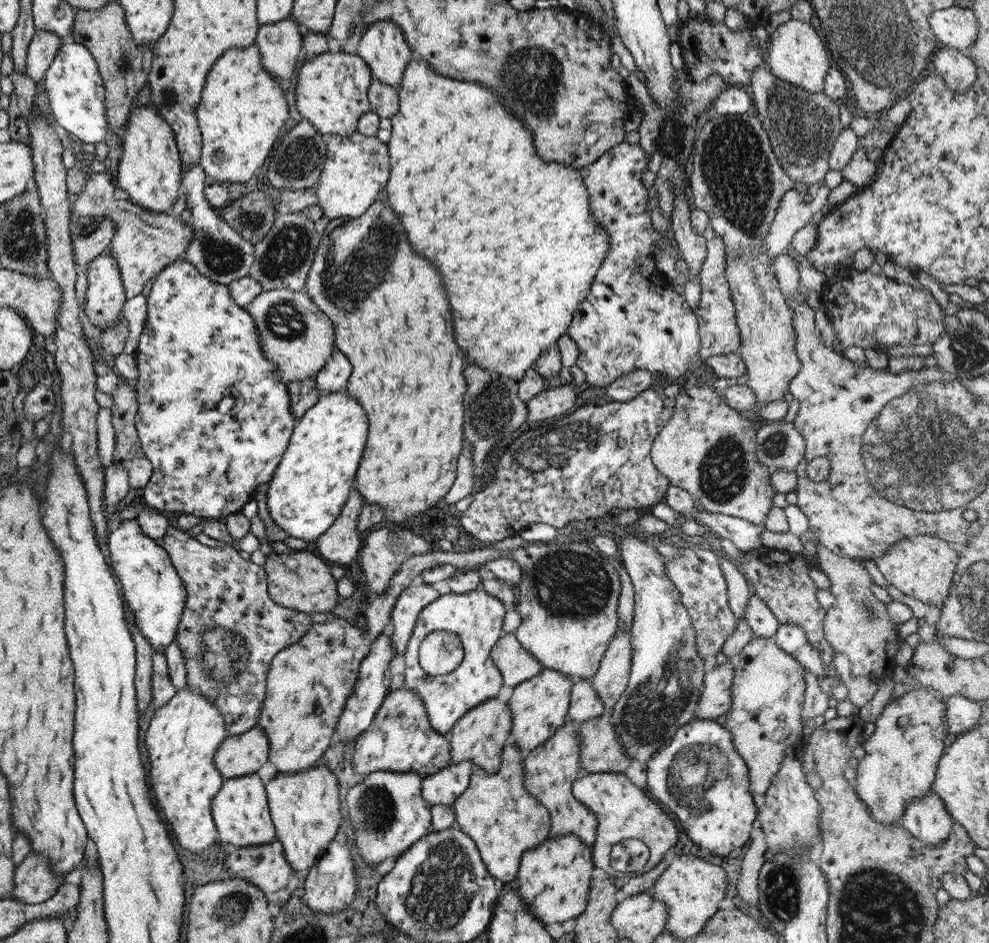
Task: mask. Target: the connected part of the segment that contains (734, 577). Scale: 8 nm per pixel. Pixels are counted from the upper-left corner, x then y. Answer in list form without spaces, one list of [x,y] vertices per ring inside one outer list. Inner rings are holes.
[[[719,557],[719,566],[723,579],[726,583],[726,597],[729,608],[732,610],[735,618],[743,617],[743,609],[751,592],[751,587],[748,585],[741,571],[737,571],[734,564],[727,561],[725,557]]]

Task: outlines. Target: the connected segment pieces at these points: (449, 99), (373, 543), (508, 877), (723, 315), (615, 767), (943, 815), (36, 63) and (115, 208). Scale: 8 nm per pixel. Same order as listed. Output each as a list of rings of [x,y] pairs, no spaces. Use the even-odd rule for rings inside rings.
[[[413,57],[404,68],[401,82],[397,86],[398,111],[389,118],[391,132],[387,141],[390,171],[384,190],[387,194],[389,206],[399,216],[401,224],[405,224],[407,240],[415,252],[431,260],[439,274],[443,276],[443,286],[449,296],[453,326],[455,326],[455,344],[465,354],[467,362],[473,362],[479,368],[491,369],[500,375],[518,380],[523,372],[538,359],[547,349],[556,346],[556,340],[566,334],[570,325],[573,311],[587,296],[592,280],[603,259],[608,255],[608,232],[603,226],[595,224],[594,216],[590,213],[590,200],[587,187],[584,185],[583,169],[576,169],[569,165],[544,161],[537,156],[533,146],[532,134],[527,126],[517,120],[513,114],[505,110],[501,98],[485,86],[475,82],[459,82],[451,77],[436,73],[425,59]]]
[[[387,525],[369,532],[359,550],[361,555],[359,566],[367,581],[365,584],[366,594],[381,594],[404,560],[417,554],[429,553],[431,550],[431,544],[413,535],[411,531],[404,529],[401,525]]]
[[[507,742],[496,771],[473,770],[467,788],[451,804],[453,824],[471,837],[487,872],[503,884],[515,880],[523,852],[543,843],[550,831],[547,809],[523,784],[523,755],[517,745]]]
[[[718,237],[706,241],[706,255],[698,272],[700,293],[698,306],[694,310],[698,322],[700,338],[697,351],[701,366],[708,358],[715,355],[737,352],[740,348],[741,337],[735,320],[734,304],[730,295],[727,279],[724,277],[726,267],[725,245]]]
[[[610,711],[583,721],[578,726],[579,762],[582,772],[623,773],[630,758],[618,741],[618,734],[609,722]]]
[[[933,790],[909,801],[903,809],[899,823],[912,837],[930,847],[942,843],[953,825],[943,801]]]
[[[36,30],[29,41],[27,52],[25,75],[35,84],[42,80],[47,67],[55,58],[55,53],[62,45],[63,39],[55,33],[46,30]]]
[[[69,135],[72,139],[75,164],[84,172],[86,178],[83,190],[77,194],[75,201],[70,204],[70,211],[75,214],[77,221],[87,217],[107,217],[112,220],[113,236],[106,250],[117,261],[124,295],[126,298],[139,295],[143,284],[174,260],[183,258],[188,244],[194,237],[191,224],[181,222],[180,215],[172,216],[166,213],[146,211],[135,203],[129,204],[113,197],[115,183],[112,176],[104,173],[95,173],[90,170],[90,162],[86,154],[79,147],[81,142]]]

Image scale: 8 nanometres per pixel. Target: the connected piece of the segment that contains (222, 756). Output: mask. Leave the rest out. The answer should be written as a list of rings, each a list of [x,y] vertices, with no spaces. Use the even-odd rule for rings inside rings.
[[[257,726],[238,735],[227,736],[213,753],[213,764],[224,779],[254,773],[268,761],[268,740],[265,731]]]

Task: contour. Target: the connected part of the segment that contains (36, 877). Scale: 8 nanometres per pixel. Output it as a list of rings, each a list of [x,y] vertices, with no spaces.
[[[31,852],[14,867],[13,880],[11,899],[25,904],[39,904],[51,898],[56,889],[64,884],[63,877],[50,869],[50,864],[43,855]]]

